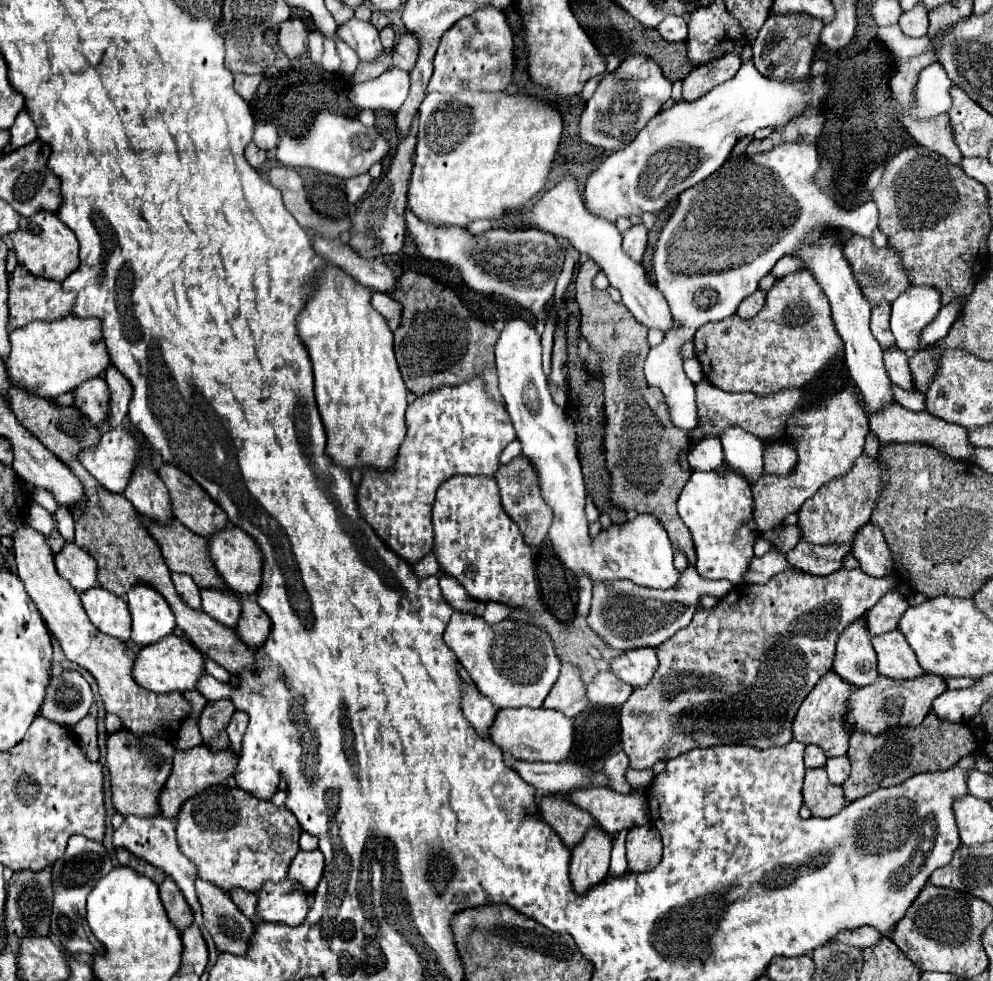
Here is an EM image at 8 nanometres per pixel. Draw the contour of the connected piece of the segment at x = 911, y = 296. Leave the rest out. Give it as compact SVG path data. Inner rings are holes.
M908 287L892 303L892 333L902 351L916 351L920 331L940 313L942 295L938 291L938 287Z

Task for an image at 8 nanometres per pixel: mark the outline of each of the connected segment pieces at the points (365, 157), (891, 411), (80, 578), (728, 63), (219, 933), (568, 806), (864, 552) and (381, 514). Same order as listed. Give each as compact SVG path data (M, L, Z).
M318 111L306 133L298 137L280 137L280 143L276 147L276 159L286 167L308 167L340 179L348 179L366 173L372 163L382 161L388 155L388 149L388 141L374 127L368 129L358 119L336 115L330 111Z
M892 403L890 407L886 407L882 413L874 413L868 415L870 419L870 431L878 437L880 445L894 445L894 443L928 443L932 447L942 449L946 455L950 455L952 459L962 461L972 461L972 445L966 437L964 427L956 425L956 423L944 423L942 419L930 415L930 413L916 413L910 409L904 409L898 403Z
M66 543L62 551L54 557L56 561L56 571L60 577L70 581L70 585L78 591L84 593L88 589L98 587L98 567L96 561L76 547L74 543Z
M730 53L700 69L690 71L690 75L684 79L682 97L686 101L694 101L694 99L702 97L712 87L724 83L730 75L734 75L734 69L740 69L740 57L736 53Z
M196 879L196 891L204 911L204 925L214 937L220 953L244 955L256 933L254 923L232 903L230 895L220 887Z
M548 793L540 799L540 813L546 823L562 837L566 847L574 847L586 833L590 825L596 825L592 815L584 809L578 809L572 801L562 797L560 793Z
M870 523L862 527L860 533L856 535L852 555L858 559L860 569L870 577L884 577L894 567L884 535L880 533L878 527Z
M474 377L466 383L454 387L440 387L432 393L416 397L406 409L406 437L396 453L396 465L388 475L376 475L376 471L362 471L362 481L358 487L358 509L362 517L370 523L376 535L404 561L410 565L418 563L424 555L432 551L432 503L436 489L454 475L484 475L494 477L500 467L500 455L504 447L516 439L512 421L502 403L488 397L484 377Z

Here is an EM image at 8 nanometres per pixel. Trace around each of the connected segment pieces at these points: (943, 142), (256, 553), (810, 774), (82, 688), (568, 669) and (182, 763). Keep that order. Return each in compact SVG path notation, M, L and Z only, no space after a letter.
M947 113L938 115L938 117L930 121L904 119L902 125L916 139L916 143L920 143L920 145L944 155L952 163L960 163L962 153L960 153L958 145L954 143L954 135L952 135L952 127L950 127Z
M228 523L228 527L224 531L212 535L212 539L208 539L208 545L210 545L210 557L212 557L218 573L222 575L224 583L240 595L244 595L244 593L256 595L256 591L260 589L262 563L264 563L264 557L262 557L258 543L246 531L242 531L240 527Z
M806 769L804 779L804 805L814 817L832 817L846 807L846 797L842 787L828 781L824 769Z
M62 671L50 679L40 715L64 727L74 727L90 711L92 701L94 693L88 681L78 671Z
M562 663L560 677L544 699L544 707L562 711L568 717L576 717L588 705L590 703L586 697L586 685L582 681L580 667L576 667L574 663Z
M198 745L192 749L176 749L174 753L174 767L170 773L170 779L166 781L162 793L160 793L160 811L164 817L174 819L180 813L180 807L194 795L198 795L200 791L206 791L208 787L216 785L216 783L228 783L228 779L232 779L236 775L236 767L238 767L240 755L232 751L232 747L228 747L228 751L216 751L216 755L212 755L212 751L208 751L208 747Z

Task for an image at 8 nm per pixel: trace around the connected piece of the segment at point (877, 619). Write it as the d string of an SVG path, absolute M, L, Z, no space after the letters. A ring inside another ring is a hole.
M888 591L868 613L866 623L872 635L880 635L898 627L900 615L908 609L908 599L898 591Z

